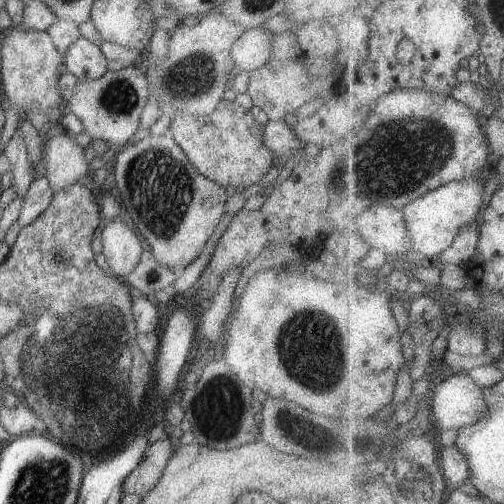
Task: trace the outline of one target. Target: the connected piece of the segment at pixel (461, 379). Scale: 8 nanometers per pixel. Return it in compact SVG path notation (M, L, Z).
M465 373L451 374L436 387L431 415L441 432L473 425L488 413L484 390Z

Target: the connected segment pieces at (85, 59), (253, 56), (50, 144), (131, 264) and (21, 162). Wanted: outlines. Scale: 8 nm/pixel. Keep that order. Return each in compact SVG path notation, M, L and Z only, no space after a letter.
M78 37L62 54L66 71L79 81L94 80L105 74L106 60L98 46Z
M261 27L245 29L230 49L230 58L238 71L253 71L261 68L270 56L273 34Z
M62 132L44 140L40 160L45 163L45 178L53 192L75 184L88 174L84 149Z
M118 219L109 222L101 232L102 254L108 268L117 280L125 278L134 270L142 254L141 244L130 230Z
M18 126L2 154L10 165L8 172L11 173L10 187L15 191L13 196L21 197L27 193L30 183L34 180L34 166L29 161Z

